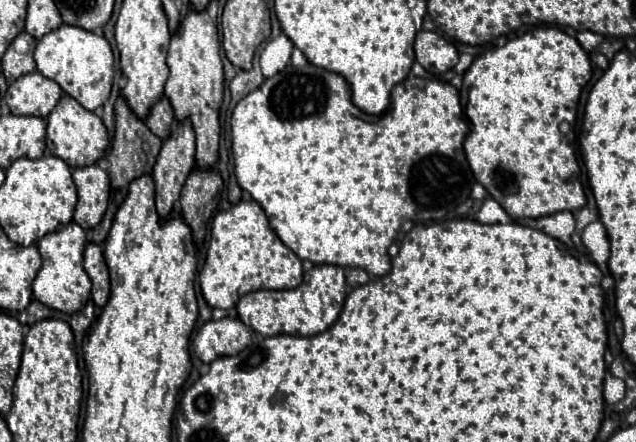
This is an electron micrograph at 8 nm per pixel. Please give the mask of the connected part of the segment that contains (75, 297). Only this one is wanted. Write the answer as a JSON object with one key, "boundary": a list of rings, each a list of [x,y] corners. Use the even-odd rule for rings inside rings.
{"boundary":[[[73,221],[67,227],[63,227],[61,231],[45,235],[37,243],[37,249],[43,257],[43,267],[33,281],[33,295],[39,303],[43,303],[51,309],[63,311],[67,315],[77,313],[79,309],[83,309],[87,305],[89,293],[91,293],[91,279],[87,277],[87,273],[83,269],[85,245],[87,245],[87,233]]]}

